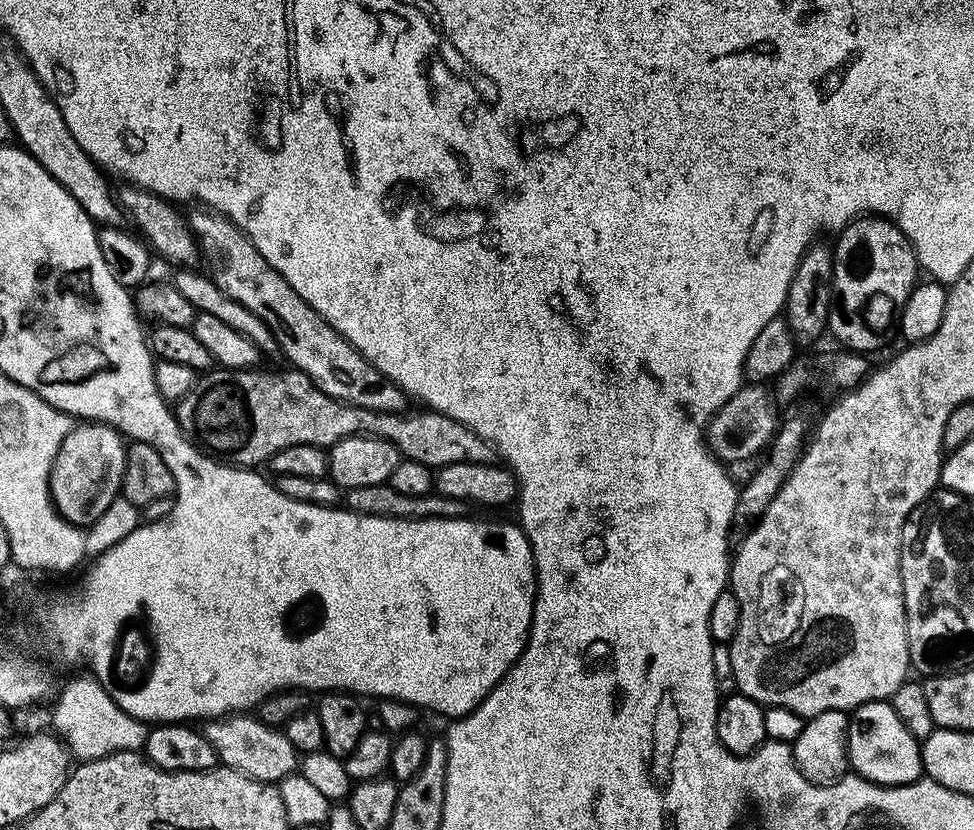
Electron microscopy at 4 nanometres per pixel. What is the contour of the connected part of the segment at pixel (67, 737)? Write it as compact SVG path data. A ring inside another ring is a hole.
M85 674L74 677L58 696L59 692L55 697L56 709L52 712L51 727L77 761L97 760L115 752L140 752L143 749L150 731L149 725L145 721L135 720L126 714L126 710L119 708L95 676Z

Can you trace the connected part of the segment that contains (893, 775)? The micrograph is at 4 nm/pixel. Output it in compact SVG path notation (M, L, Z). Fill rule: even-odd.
M875 700L851 713L848 721L848 763L851 771L874 784L895 786L913 784L924 772L921 741L915 740L902 726L891 703Z

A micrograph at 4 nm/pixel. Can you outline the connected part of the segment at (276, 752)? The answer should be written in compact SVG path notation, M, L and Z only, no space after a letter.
M229 714L207 721L202 728L206 742L214 746L216 759L225 768L246 774L263 784L279 785L282 780L298 772L301 753L286 738L283 730L271 728L252 714Z

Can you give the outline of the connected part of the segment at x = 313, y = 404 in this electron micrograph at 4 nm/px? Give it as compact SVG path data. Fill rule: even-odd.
M209 370L199 377L193 383L191 390L182 399L175 401L174 411L176 414L176 421L180 424L185 436L189 440L195 442L201 449L211 450L219 456L221 461L227 462L233 466L260 466L263 462L271 461L274 454L278 454L278 450L286 450L286 446L302 446L309 444L310 446L318 446L319 448L328 450L332 445L337 444L342 438L347 436L376 436L379 440L389 440L394 442L394 446L400 451L401 457L405 460L413 460L416 463L421 463L422 466L435 470L442 466L450 466L454 462L478 462L479 464L491 464L497 459L498 453L493 448L491 442L486 438L479 436L474 430L470 430L470 426L466 426L462 422L458 422L454 418L450 418L445 412L433 412L431 410L420 410L424 412L412 412L413 410L405 410L399 412L375 412L369 408L362 406L354 406L347 404L344 400L335 400L326 394L322 394L322 390L318 390L318 386L314 386L314 382L310 382L310 378L306 378L304 372L297 372L295 370L287 370L288 372L260 372L261 370Z

